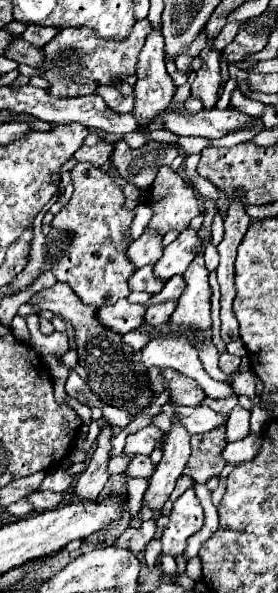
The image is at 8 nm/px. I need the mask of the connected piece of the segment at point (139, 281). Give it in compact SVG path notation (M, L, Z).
M152 264L150 266L144 266L144 268L138 268L134 272L134 276L128 280L128 286L130 290L144 290L148 294L158 294L162 288L164 288L164 280L158 280L152 272Z

